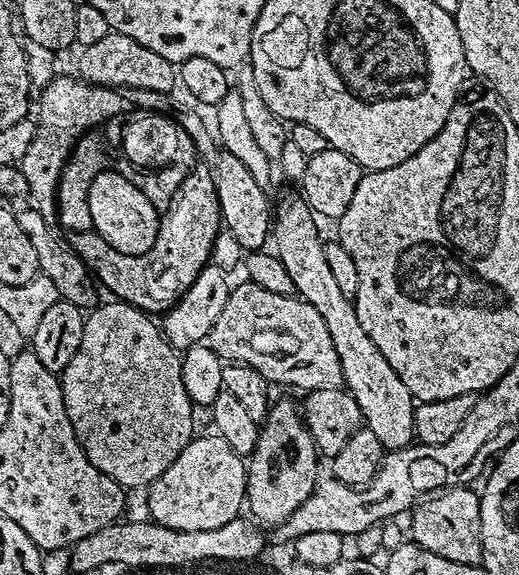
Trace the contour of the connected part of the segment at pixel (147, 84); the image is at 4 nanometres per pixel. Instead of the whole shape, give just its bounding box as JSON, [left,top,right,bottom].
[78,32,177,91]

